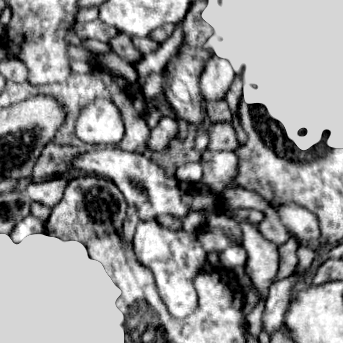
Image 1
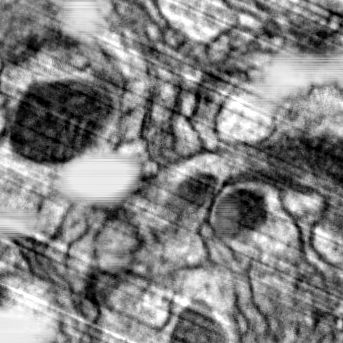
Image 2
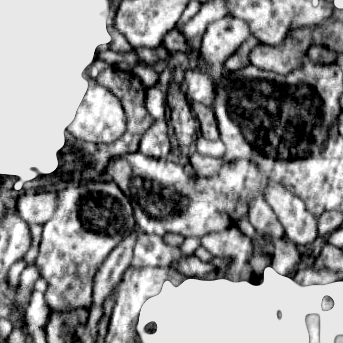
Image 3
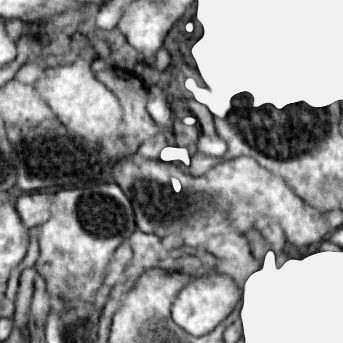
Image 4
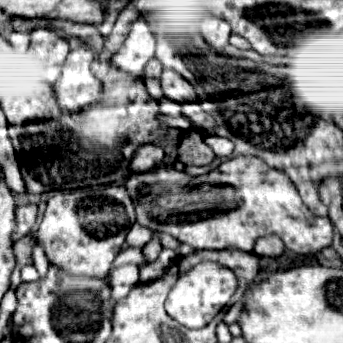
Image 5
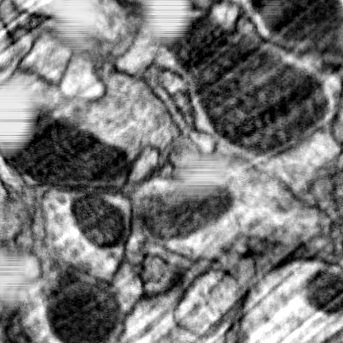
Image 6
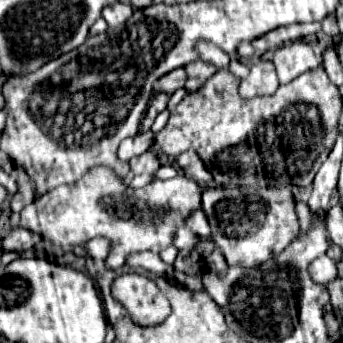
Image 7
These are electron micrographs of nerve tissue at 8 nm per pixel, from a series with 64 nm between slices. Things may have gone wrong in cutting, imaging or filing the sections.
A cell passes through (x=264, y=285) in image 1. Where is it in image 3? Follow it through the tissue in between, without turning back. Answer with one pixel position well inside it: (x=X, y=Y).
(x=260, y=263)

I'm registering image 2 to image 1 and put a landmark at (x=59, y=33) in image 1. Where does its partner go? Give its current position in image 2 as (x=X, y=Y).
(x=280, y=40)

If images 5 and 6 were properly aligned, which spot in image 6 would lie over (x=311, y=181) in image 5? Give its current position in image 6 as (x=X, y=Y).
(x=305, y=181)

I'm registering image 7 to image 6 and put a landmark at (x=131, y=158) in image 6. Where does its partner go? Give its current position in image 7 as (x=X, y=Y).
(x=208, y=157)

